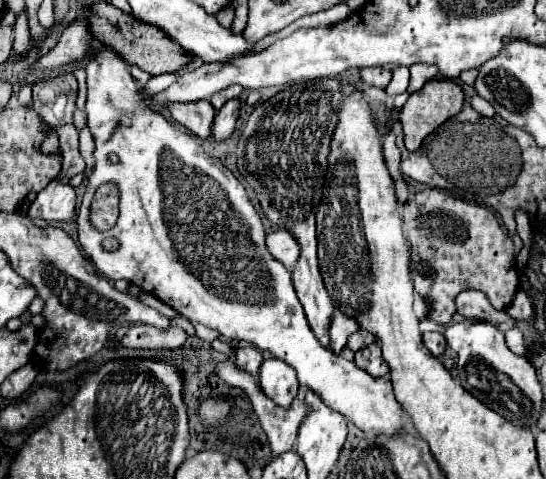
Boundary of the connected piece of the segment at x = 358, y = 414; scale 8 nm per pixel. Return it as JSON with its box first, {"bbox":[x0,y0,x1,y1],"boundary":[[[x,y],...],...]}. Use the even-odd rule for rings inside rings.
{"bbox":[76,45,404,435],"boundary":[[[106,45],[94,49],[86,63],[86,75],[86,117],[96,149],[94,167],[86,177],[88,185],[76,223],[78,241],[100,273],[112,281],[126,279],[144,293],[156,295],[160,301],[178,311],[178,315],[216,329],[228,339],[252,343],[260,351],[266,351],[272,357],[288,363],[296,371],[300,387],[316,393],[330,409],[344,415],[358,429],[386,435],[404,431],[402,407],[394,397],[392,383],[382,377],[372,377],[360,367],[354,367],[352,361],[330,353],[314,337],[294,293],[290,271],[282,263],[274,261],[264,245],[264,225],[258,211],[246,197],[244,185],[218,159],[210,157],[192,135],[180,131],[176,123],[144,105],[144,95],[130,75],[130,65],[126,65],[126,59],[122,59],[114,49]],[[108,153],[116,153],[118,163],[110,163],[106,159]],[[102,183],[114,183],[120,191],[120,217],[106,233],[96,231],[88,221],[92,197]],[[104,237],[116,237],[120,243],[118,251],[102,251],[100,243]]]}

